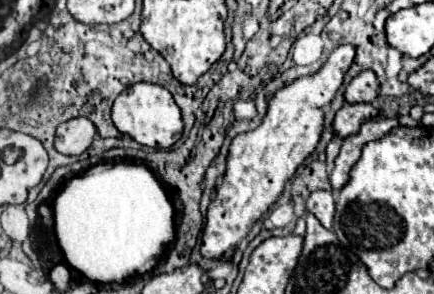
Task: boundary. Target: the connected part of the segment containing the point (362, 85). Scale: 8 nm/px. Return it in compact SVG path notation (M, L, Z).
M373 71L359 73L345 89L347 103L373 103L377 99L377 77Z

